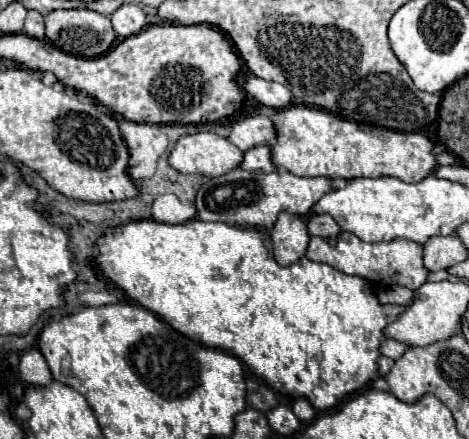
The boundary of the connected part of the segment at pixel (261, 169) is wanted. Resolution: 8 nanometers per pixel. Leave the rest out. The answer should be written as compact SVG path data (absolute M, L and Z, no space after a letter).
M260 145L260 147L252 147L244 153L244 159L240 163L242 169L246 171L258 171L258 173L272 173L276 171L272 159L270 159L270 147L268 145Z

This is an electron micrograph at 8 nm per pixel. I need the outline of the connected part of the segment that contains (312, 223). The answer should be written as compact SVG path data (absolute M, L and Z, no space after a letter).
M328 213L308 215L306 229L308 229L308 235L318 235L318 237L324 237L324 239L326 237L338 237L338 233L340 233L340 227L336 225L336 221Z

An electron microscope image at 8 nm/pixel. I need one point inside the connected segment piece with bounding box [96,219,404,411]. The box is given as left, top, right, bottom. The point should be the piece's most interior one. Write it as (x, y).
(311, 331)

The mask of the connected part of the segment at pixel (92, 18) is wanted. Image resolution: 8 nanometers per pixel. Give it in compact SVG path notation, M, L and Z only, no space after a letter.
M60 9L52 11L44 17L46 37L62 51L78 55L78 57L98 57L110 49L116 39L116 33L110 25L110 19L96 11L80 11L80 9Z

